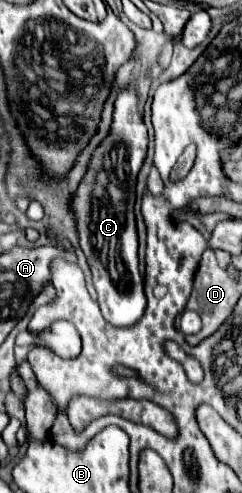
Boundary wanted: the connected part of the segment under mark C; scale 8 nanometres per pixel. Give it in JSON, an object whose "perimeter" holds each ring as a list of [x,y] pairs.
{"perimeter":[[[132,88],[118,92],[110,134],[94,152],[90,170],[86,172],[74,200],[80,248],[84,250],[94,276],[102,316],[112,326],[132,326],[144,316],[146,310],[144,278],[138,270],[138,230],[134,204],[138,172],[148,152],[148,132],[136,104],[138,98]]]}

